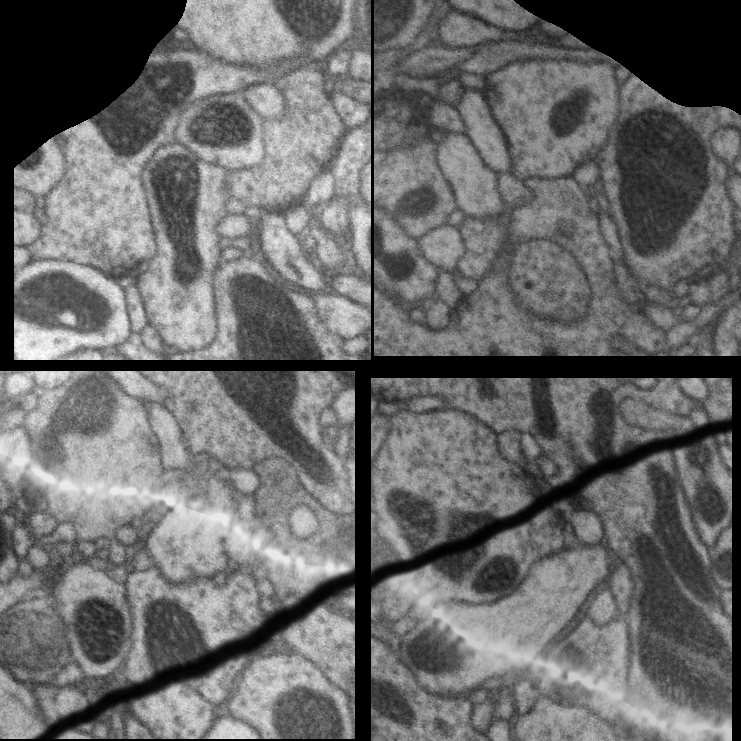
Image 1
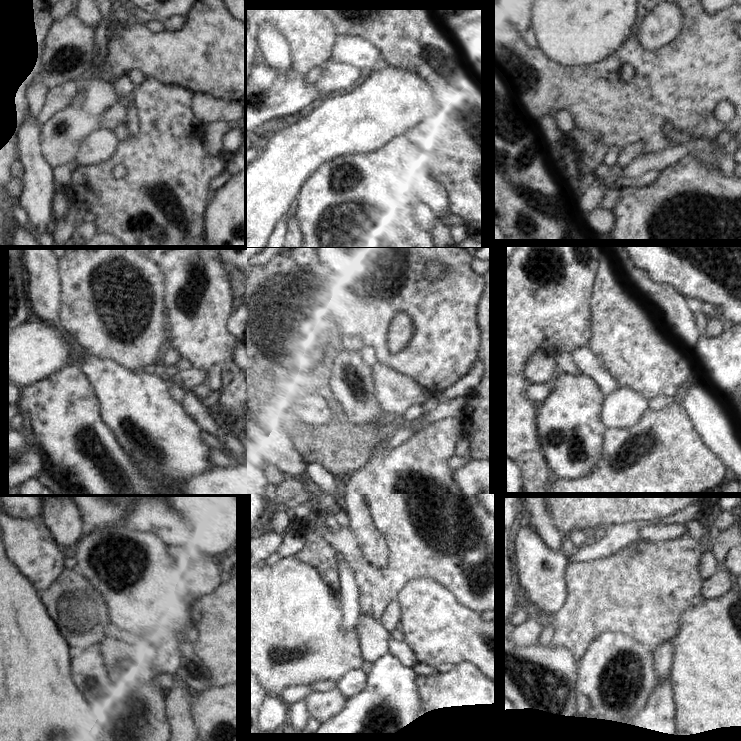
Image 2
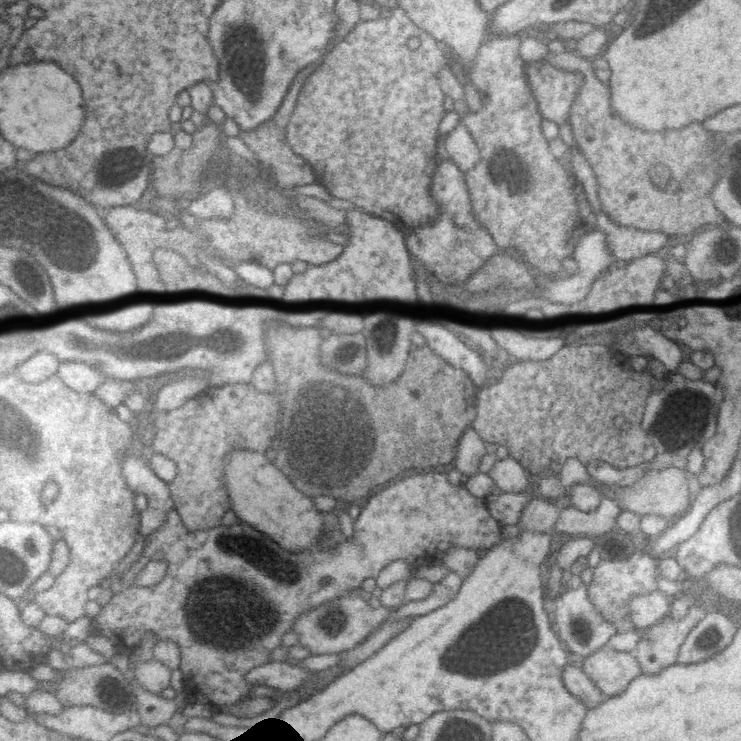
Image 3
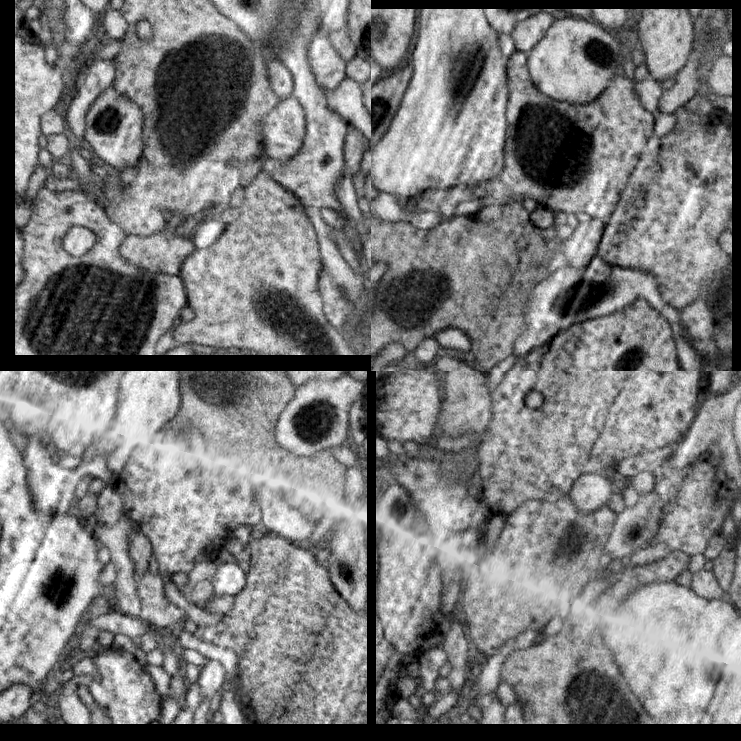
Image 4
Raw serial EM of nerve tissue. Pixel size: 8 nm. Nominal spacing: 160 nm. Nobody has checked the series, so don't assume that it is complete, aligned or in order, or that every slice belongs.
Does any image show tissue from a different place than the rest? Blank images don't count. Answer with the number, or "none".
none

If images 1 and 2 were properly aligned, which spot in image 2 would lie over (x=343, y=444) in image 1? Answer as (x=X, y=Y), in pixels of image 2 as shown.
(x=396, y=400)

